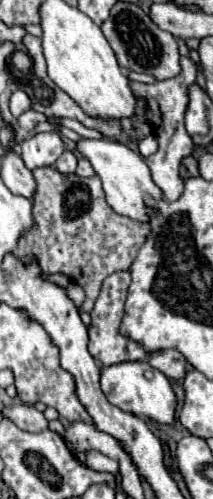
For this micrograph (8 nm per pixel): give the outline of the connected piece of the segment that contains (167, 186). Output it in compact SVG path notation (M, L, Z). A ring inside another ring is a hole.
M182 57L180 63L182 63L182 73L178 77L172 77L172 79L166 79L166 81L158 81L154 85L144 85L144 83L130 81L132 93L136 97L144 99L144 103L146 103L144 119L146 119L146 123L152 125L154 137L158 141L158 151L154 155L146 157L146 165L152 171L154 183L160 187L160 191L164 193L164 197L168 201L176 201L182 195L184 181L180 179L178 169L180 169L182 159L192 155L192 151L194 151L192 137L184 129L184 113L186 113L186 107L188 107L188 93L186 91L188 91L188 85L192 85L194 79L196 79L196 67L194 67L194 63L188 57Z

